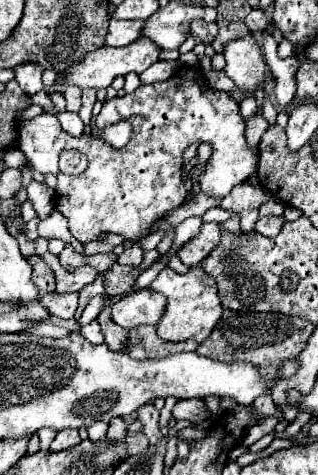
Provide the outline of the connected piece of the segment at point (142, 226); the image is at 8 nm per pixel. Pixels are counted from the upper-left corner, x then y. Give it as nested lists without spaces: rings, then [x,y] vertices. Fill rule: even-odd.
[[[183,67],[177,71],[167,81],[153,83],[153,85],[139,85],[131,95],[125,97],[113,97],[103,103],[103,109],[97,117],[97,129],[103,129],[107,125],[119,123],[121,119],[129,121],[133,125],[133,137],[131,141],[115,149],[111,147],[105,139],[93,137],[83,133],[81,137],[73,137],[65,133],[59,125],[59,119],[53,117],[51,113],[41,113],[31,121],[21,121],[19,123],[19,135],[17,135],[17,147],[25,153],[27,161],[41,173],[53,173],[57,177],[57,187],[55,187],[55,209],[69,221],[69,231],[71,235],[81,241],[89,243],[99,239],[101,233],[119,233],[123,237],[139,237],[145,235],[147,229],[161,219],[167,211],[183,205],[185,199],[185,189],[181,181],[181,157],[183,151],[195,143],[195,141],[207,141],[213,145],[213,155],[211,161],[207,163],[207,169],[203,173],[203,191],[213,195],[213,197],[225,197],[229,191],[245,183],[249,175],[257,171],[257,147],[249,147],[245,141],[245,121],[239,113],[239,103],[225,91],[211,91],[205,83],[203,77],[197,69]],[[67,149],[77,149],[87,155],[89,165],[87,171],[81,175],[63,175],[57,169],[57,159],[61,151]]]

